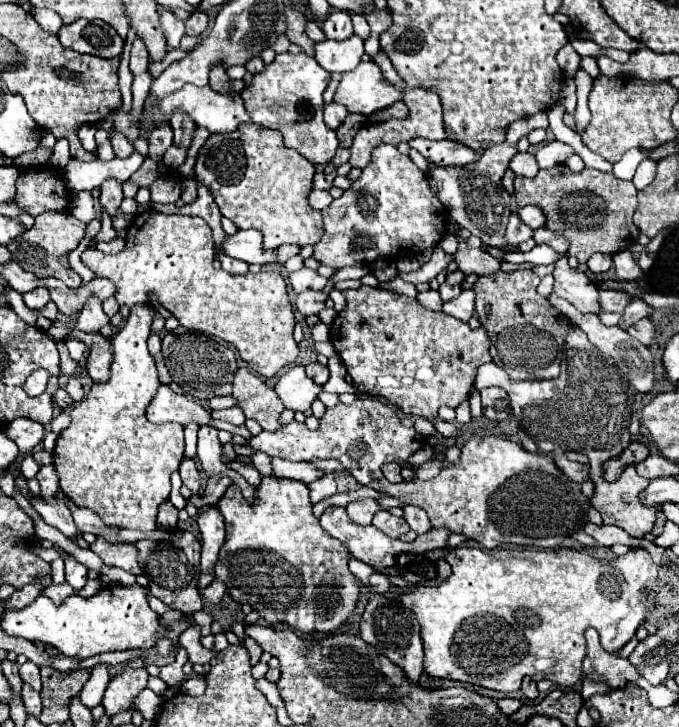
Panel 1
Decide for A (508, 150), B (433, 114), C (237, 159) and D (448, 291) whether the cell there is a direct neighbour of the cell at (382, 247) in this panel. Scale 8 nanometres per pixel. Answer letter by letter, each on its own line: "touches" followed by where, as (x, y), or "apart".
A: touches (437, 197)
B: touches (373, 151)
C: touches (322, 228)
D: apart

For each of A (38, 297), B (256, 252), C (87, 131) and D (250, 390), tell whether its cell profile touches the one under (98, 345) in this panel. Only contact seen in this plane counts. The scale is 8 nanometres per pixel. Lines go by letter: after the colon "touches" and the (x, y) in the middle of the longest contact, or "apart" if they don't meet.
A: apart
B: apart
C: apart
D: apart

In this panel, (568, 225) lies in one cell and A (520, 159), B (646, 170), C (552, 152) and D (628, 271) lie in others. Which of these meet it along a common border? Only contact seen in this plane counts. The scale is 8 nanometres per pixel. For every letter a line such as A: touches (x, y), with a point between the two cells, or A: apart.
A: touches (526, 176)
B: touches (634, 185)
C: touches (551, 166)
D: touches (620, 250)

